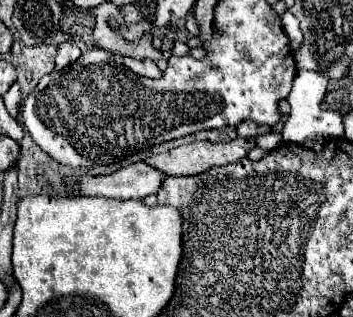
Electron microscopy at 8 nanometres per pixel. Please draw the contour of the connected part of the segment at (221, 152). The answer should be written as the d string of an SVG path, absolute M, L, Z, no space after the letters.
M235 138L233 142L191 142L187 146L173 148L165 154L149 156L145 162L169 176L193 176L209 170L211 166L233 164L239 162L249 148L253 146L251 140Z

